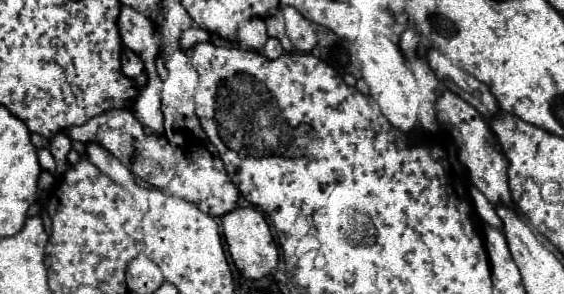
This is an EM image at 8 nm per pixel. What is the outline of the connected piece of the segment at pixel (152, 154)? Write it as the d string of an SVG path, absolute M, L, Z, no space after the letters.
M111 109L97 117L91 117L85 125L73 127L65 131L73 141L89 143L95 141L103 145L107 151L111 151L135 177L143 179L155 189L163 189L169 185L173 173L175 173L175 155L169 145L169 141L163 135L145 133L145 127L135 119L135 115L127 109Z

